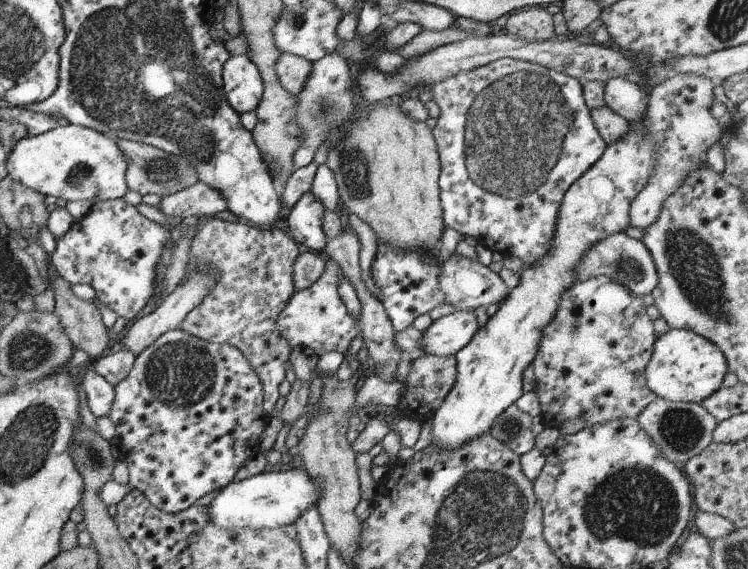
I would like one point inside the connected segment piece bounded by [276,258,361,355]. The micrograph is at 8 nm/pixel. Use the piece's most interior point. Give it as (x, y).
(316, 317)

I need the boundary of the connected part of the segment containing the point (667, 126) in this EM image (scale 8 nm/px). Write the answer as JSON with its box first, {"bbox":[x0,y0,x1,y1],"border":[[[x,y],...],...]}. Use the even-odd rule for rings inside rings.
{"bbox":[629,73,722,231],"border":[[[694,73],[673,74],[665,81],[655,83],[648,96],[647,116],[643,123],[647,133],[655,136],[657,160],[649,184],[631,202],[629,217],[632,227],[644,231],[653,225],[660,216],[664,201],[684,184],[690,173],[706,164],[706,152],[719,142],[722,128],[710,113],[715,86],[710,77]]]}

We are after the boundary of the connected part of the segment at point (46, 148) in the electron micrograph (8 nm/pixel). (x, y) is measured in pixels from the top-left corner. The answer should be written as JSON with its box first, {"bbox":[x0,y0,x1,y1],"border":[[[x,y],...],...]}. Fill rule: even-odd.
{"bbox":[7,124,129,201],"border":[[[60,124],[39,135],[26,135],[7,153],[7,176],[42,193],[67,201],[122,199],[129,190],[124,174],[127,162],[114,140],[82,125]]]}

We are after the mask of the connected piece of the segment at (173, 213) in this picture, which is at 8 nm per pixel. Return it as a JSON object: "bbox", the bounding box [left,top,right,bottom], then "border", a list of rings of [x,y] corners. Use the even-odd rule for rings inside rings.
{"bbox":[156,182,227,224],"border":[[[198,182],[180,192],[161,197],[156,211],[163,212],[179,224],[194,221],[200,216],[212,216],[227,209],[223,196],[211,186]]]}

